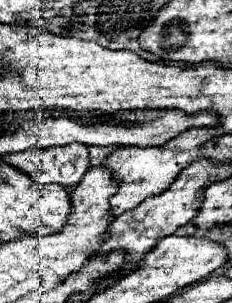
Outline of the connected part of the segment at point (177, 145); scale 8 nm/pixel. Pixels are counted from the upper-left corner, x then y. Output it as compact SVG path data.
M186 130L186 134L180 134L178 138L172 138L170 142L166 142L164 146L158 148L138 148L138 146L120 146L118 150L114 150L104 166L112 172L112 178L118 182L118 192L114 194L112 202L110 202L110 212L114 216L120 216L132 208L136 208L142 200L162 194L178 176L178 172L182 168L186 168L188 164L200 160L198 158L198 150L202 150L202 146L216 136L216 130Z

